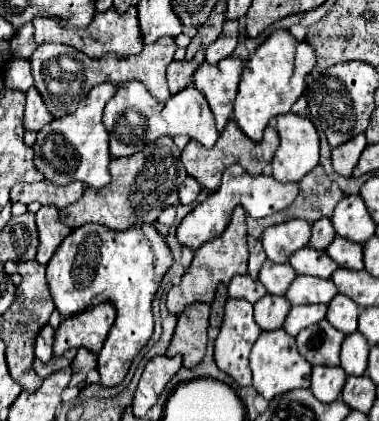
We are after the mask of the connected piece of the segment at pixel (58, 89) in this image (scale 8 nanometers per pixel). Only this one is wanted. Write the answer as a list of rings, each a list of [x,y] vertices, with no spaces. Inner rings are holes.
[[[162,37],[158,41],[154,41],[152,45],[146,45],[138,55],[104,55],[102,59],[92,59],[86,57],[84,53],[78,53],[78,49],[70,47],[70,45],[62,45],[62,43],[44,43],[38,45],[34,55],[30,57],[32,63],[32,75],[34,75],[34,87],[40,91],[48,111],[54,117],[64,117],[68,113],[72,113],[78,105],[78,101],[82,97],[88,95],[88,91],[104,81],[110,83],[124,83],[130,79],[138,79],[146,85],[146,89],[158,99],[158,101],[166,101],[170,97],[168,85],[166,85],[166,67],[172,61],[176,51],[176,41],[174,37]],[[54,69],[58,73],[58,77],[54,77]]]

